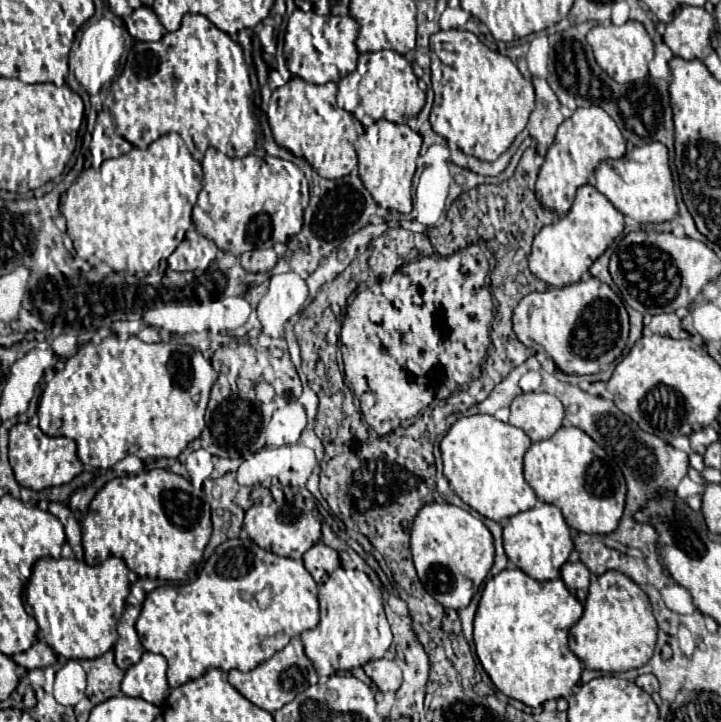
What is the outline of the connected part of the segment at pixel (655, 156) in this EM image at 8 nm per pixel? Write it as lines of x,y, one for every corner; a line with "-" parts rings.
652,141
650,145
634,147
620,159
602,161
594,171
592,185
610,199
610,203
626,217
632,217
640,225
670,221
678,213
674,197
674,181
668,165
666,145

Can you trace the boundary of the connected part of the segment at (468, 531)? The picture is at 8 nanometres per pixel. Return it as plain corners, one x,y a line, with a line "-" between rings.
426,503
414,517
410,551
424,589
448,609
464,609
480,589
494,563
494,543
488,527
472,513
450,503

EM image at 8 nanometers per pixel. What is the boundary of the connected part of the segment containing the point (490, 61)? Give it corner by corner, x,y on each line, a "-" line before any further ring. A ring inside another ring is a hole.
438,31
434,37
430,37
430,49
431,87
434,91
434,104
429,117
432,129
446,141
456,143
466,155
478,157
482,161
496,161
528,123
528,117
534,109
532,83
522,77
518,67
508,57
490,51
470,31

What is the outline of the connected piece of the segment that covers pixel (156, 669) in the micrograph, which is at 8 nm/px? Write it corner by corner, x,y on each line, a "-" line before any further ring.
144,653
138,665
132,665
122,679
122,693
128,697
142,697
148,703
162,705
170,693
166,681
168,663
162,655

